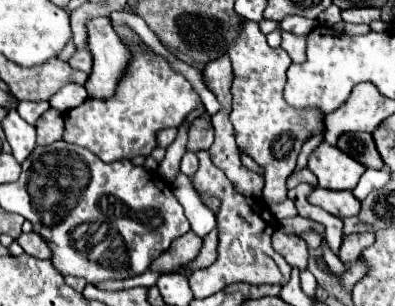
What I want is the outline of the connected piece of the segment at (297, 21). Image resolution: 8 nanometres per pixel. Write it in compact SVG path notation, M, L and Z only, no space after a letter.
M288 16L280 22L282 30L292 32L296 36L306 36L314 26L316 26L316 22L310 20L310 18L304 18L304 16Z

